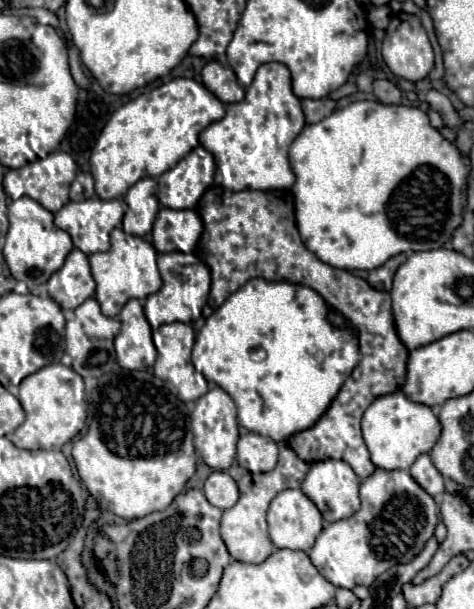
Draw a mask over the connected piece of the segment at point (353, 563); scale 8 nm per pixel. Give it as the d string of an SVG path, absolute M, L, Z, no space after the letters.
M376 470L372 476L368 476L360 484L360 500L362 506L356 514L350 518L332 522L324 526L320 536L316 538L310 560L316 566L316 570L334 586L338 588L354 588L354 586L370 586L380 574L384 574L388 568L396 564L408 564L414 556L418 556L424 548L424 544L434 536L434 528L440 522L438 506L434 498L422 490L422 486L406 472L406 470Z

